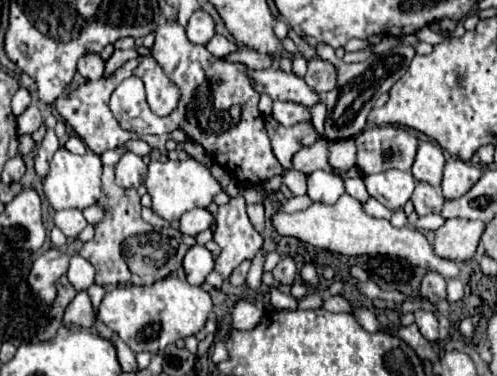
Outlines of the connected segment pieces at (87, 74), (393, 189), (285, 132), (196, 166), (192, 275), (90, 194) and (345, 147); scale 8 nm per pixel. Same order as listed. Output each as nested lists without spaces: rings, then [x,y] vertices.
[[[87,52],[79,58],[77,62],[77,70],[79,74],[85,78],[85,80],[99,80],[103,76],[103,70],[105,70],[105,62],[99,54],[93,54],[93,52]]]
[[[381,172],[365,178],[367,192],[377,198],[389,210],[399,210],[411,198],[415,188],[415,178],[411,172]]]
[[[267,116],[265,124],[267,124],[267,134],[271,138],[273,154],[283,168],[291,168],[293,154],[303,146],[315,144],[315,140],[319,138],[311,122],[299,122],[295,126],[285,128],[285,126],[281,126],[279,122],[275,122],[273,118]]]
[[[185,158],[185,160],[169,160],[169,162],[149,162],[149,174],[145,180],[147,194],[153,200],[153,212],[167,222],[179,220],[181,214],[193,210],[193,208],[207,208],[215,194],[219,194],[223,188],[221,184],[211,176],[209,168],[195,158]]]
[[[193,244],[183,260],[183,268],[187,274],[189,284],[203,284],[207,274],[213,270],[213,254],[207,250],[207,246]]]
[[[59,148],[49,164],[49,174],[43,180],[45,196],[55,210],[79,208],[85,210],[91,204],[97,204],[101,198],[101,160],[97,154],[87,152],[85,156],[71,154],[67,148]]]
[[[353,138],[349,140],[337,140],[337,142],[331,142],[329,144],[329,164],[335,168],[335,174],[339,172],[345,172],[349,168],[355,166],[355,144],[353,144]]]

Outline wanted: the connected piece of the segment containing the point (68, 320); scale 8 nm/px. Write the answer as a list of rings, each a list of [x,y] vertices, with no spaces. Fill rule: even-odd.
[[[79,292],[73,302],[65,308],[65,316],[63,316],[63,324],[73,324],[79,328],[89,328],[93,332],[95,330],[95,312],[91,306],[91,300],[87,296],[87,292]]]

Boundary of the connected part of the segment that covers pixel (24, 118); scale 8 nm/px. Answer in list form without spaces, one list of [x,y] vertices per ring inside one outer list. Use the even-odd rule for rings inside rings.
[[[31,104],[23,114],[17,116],[19,134],[33,134],[35,130],[39,130],[41,124],[43,124],[43,116],[41,116],[37,104]]]

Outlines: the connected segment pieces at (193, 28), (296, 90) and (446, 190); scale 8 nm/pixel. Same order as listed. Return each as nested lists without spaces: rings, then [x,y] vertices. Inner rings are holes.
[[[205,10],[193,12],[187,24],[187,36],[193,44],[207,44],[215,34],[215,24],[213,18]]]
[[[247,68],[247,72],[251,72],[251,84],[255,84],[255,90],[257,92],[265,92],[267,96],[271,96],[273,100],[283,100],[283,102],[297,102],[297,104],[303,104],[307,108],[311,108],[315,102],[319,102],[319,96],[317,92],[313,92],[303,78],[297,78],[295,74],[285,74],[281,70],[251,70]]]
[[[447,158],[443,168],[443,182],[441,182],[443,196],[447,200],[463,196],[463,192],[467,192],[467,188],[471,188],[471,184],[479,180],[479,176],[481,176],[481,168],[457,158]]]

